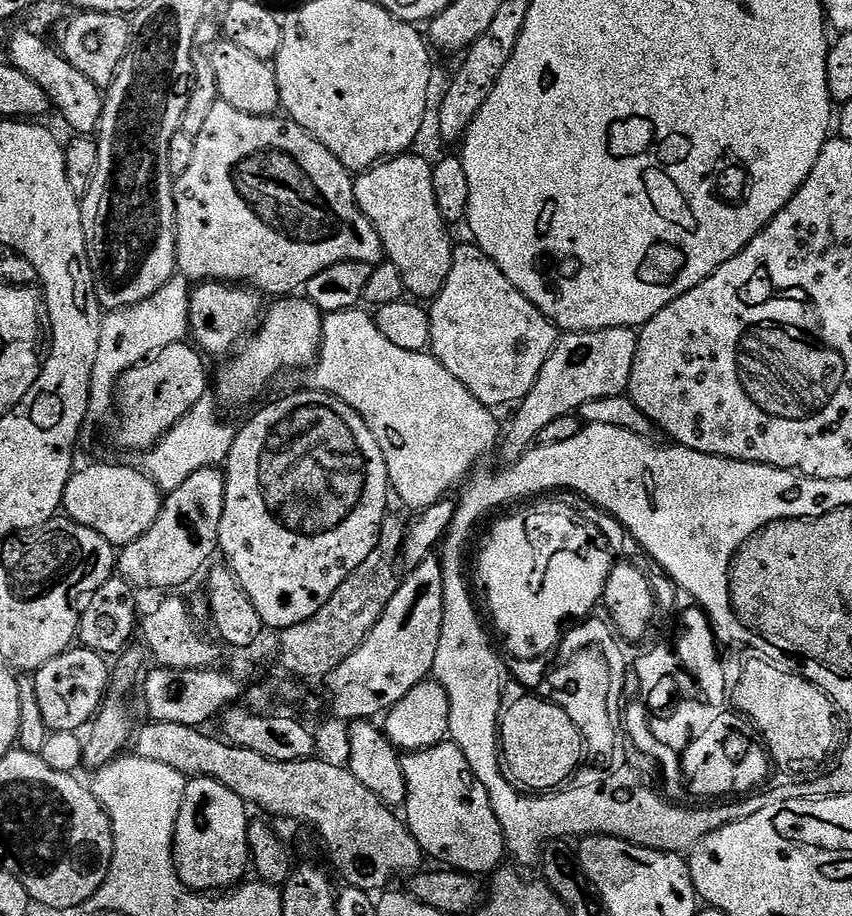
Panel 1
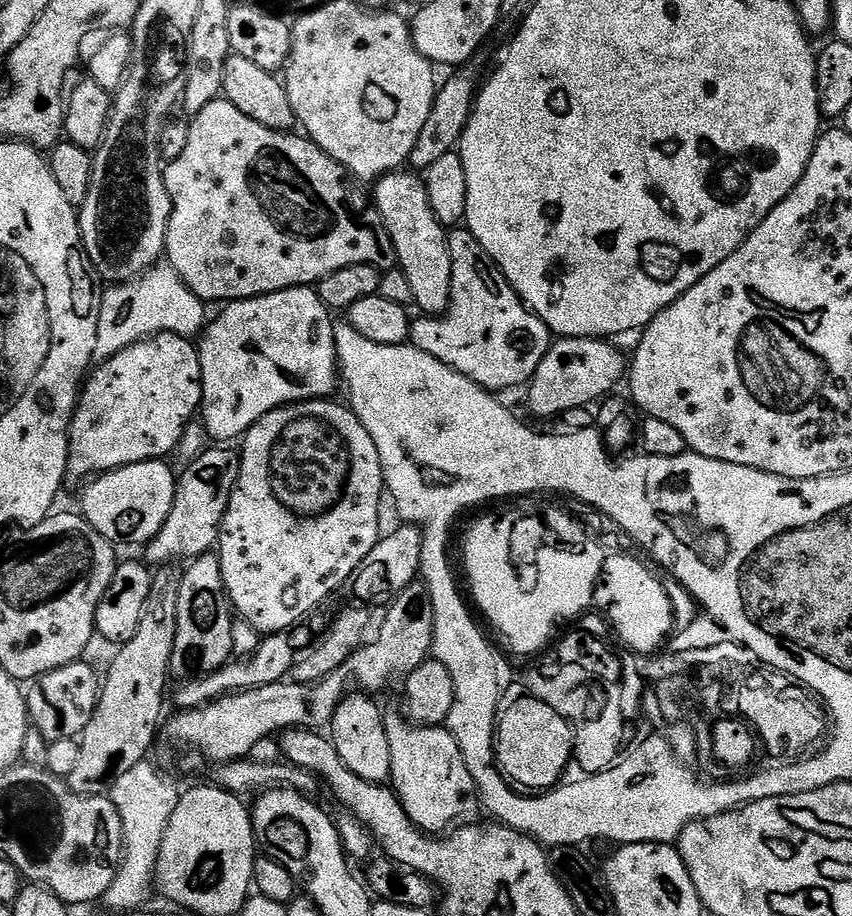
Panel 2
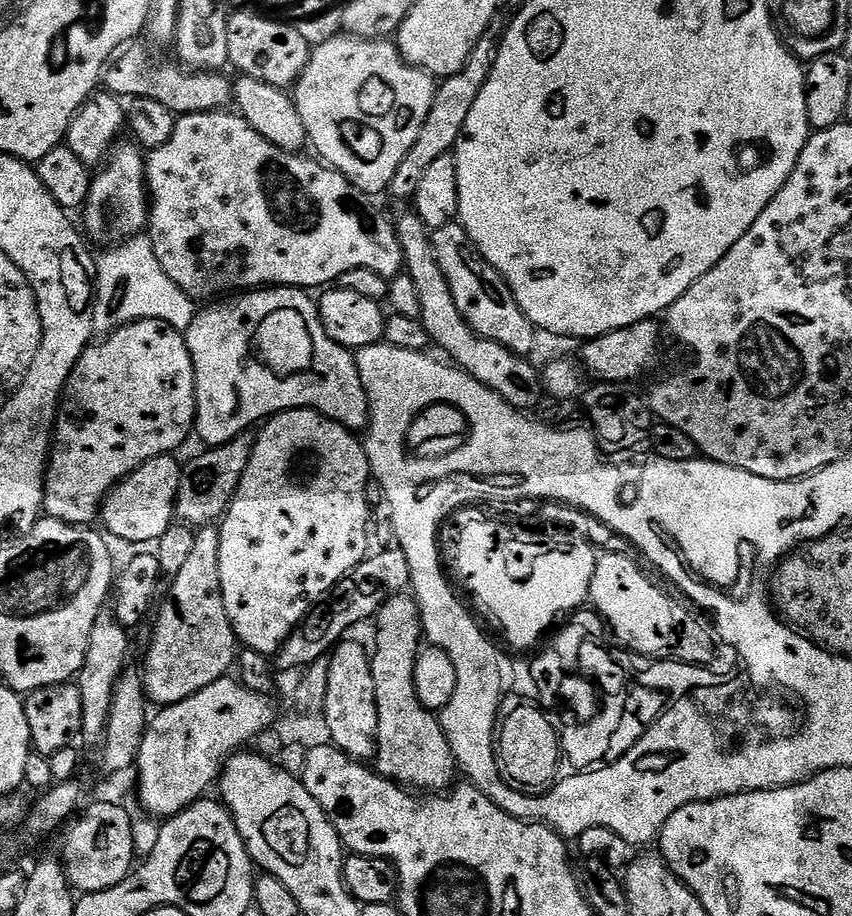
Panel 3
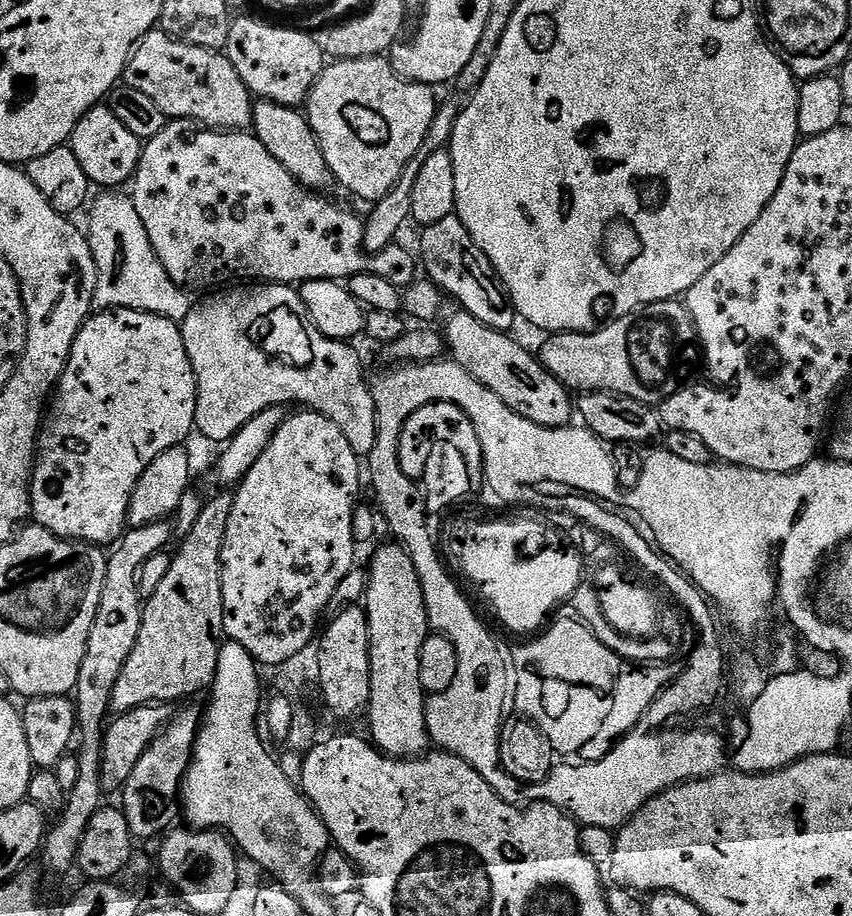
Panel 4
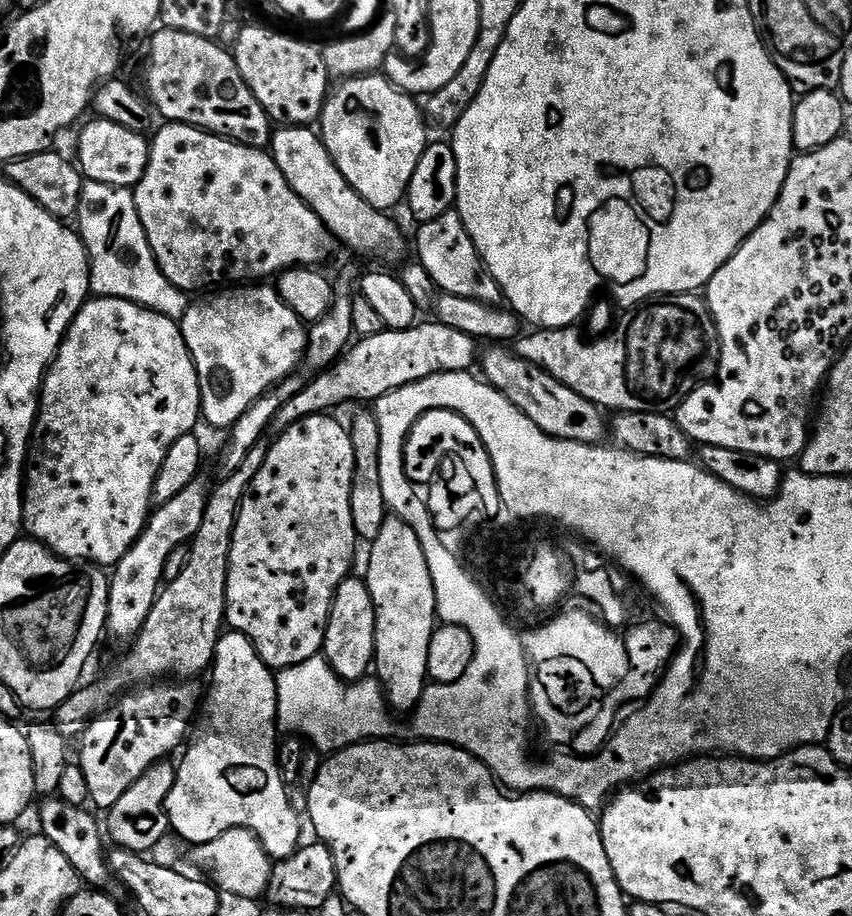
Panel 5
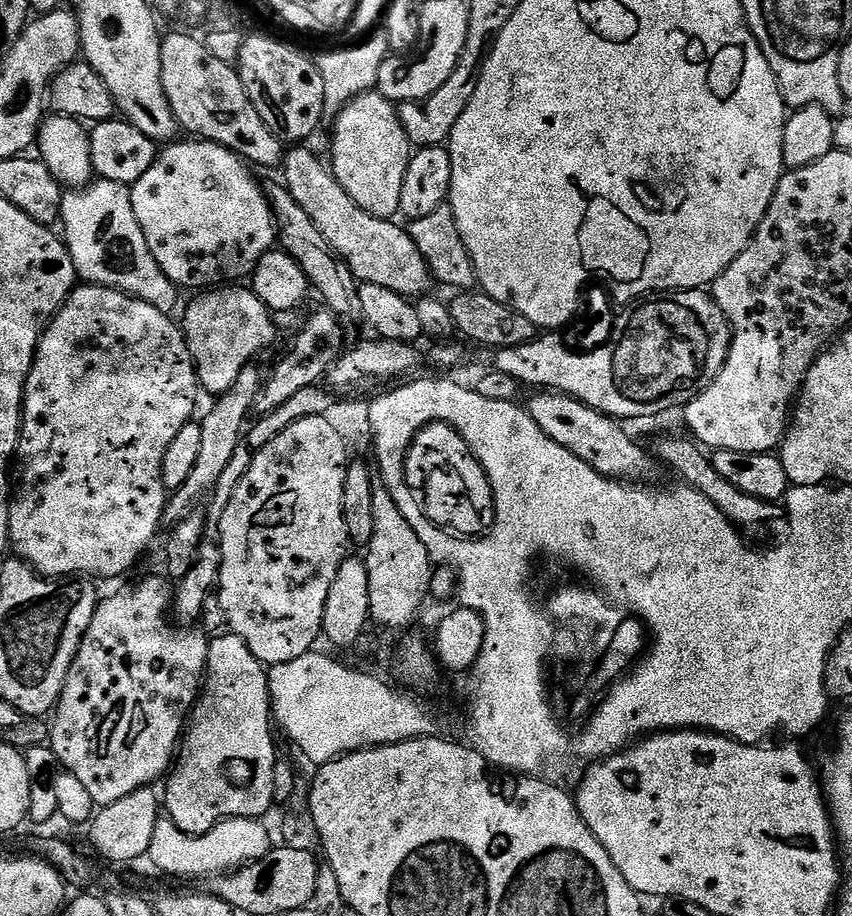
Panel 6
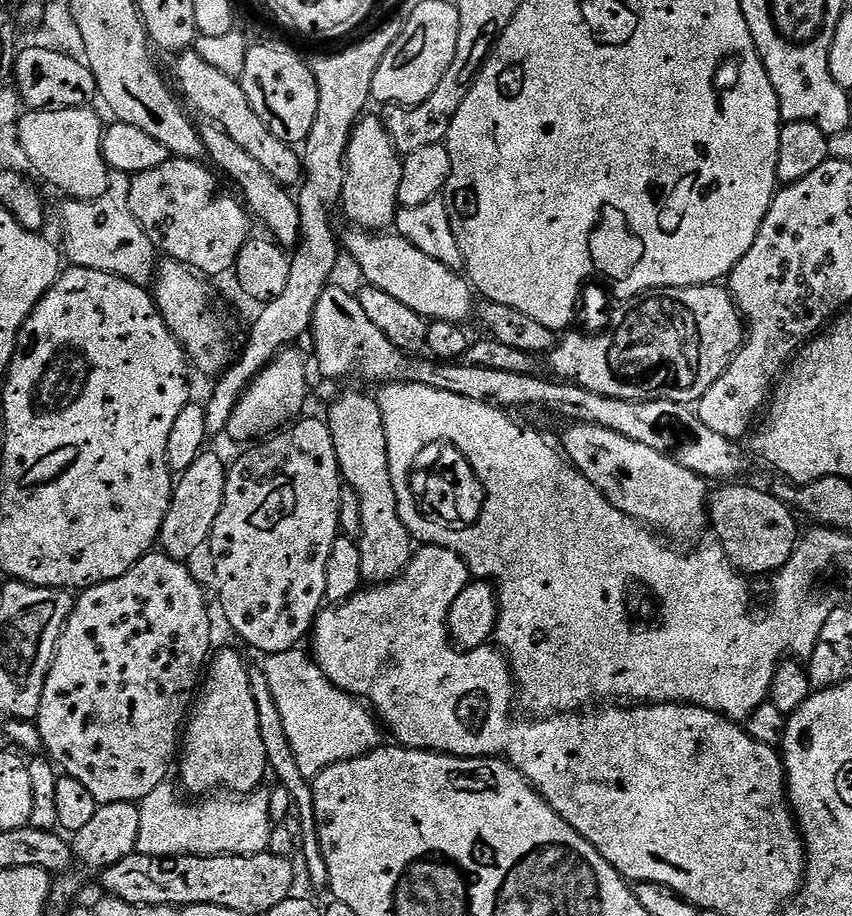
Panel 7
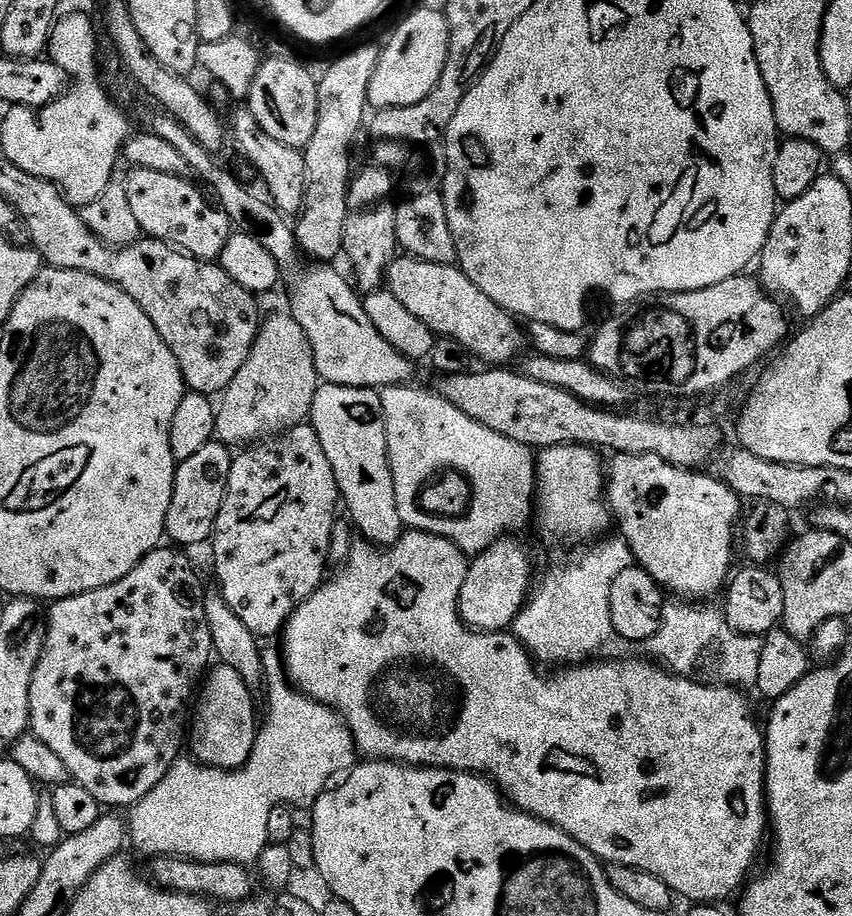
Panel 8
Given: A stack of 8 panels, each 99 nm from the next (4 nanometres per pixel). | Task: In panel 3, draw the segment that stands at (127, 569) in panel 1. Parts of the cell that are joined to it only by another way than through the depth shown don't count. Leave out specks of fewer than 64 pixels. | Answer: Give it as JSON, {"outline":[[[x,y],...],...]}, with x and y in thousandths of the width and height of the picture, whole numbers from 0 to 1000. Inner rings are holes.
{"outline":[[[295,475],[276,476],[270,483],[245,488],[244,493],[215,508],[207,540],[207,563],[222,574],[252,573],[272,550],[275,539],[284,526],[284,517],[293,504]]]}

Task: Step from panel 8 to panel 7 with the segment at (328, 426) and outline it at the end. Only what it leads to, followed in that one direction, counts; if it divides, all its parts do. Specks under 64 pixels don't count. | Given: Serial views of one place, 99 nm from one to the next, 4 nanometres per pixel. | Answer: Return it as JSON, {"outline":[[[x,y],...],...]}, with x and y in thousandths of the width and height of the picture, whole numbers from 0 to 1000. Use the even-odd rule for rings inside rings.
{"outline":[[[400,431],[393,436],[387,444],[383,462],[387,474],[392,480],[392,491],[397,496],[397,509],[403,527],[420,539],[420,552],[425,552],[425,584],[421,587],[421,598],[424,600],[424,631],[432,640],[440,640],[446,636],[454,636],[464,633],[479,621],[480,614],[486,606],[486,586],[472,570],[469,558],[467,557],[467,544],[465,534],[460,525],[460,503],[453,487],[453,469],[448,461],[448,448],[440,436],[432,432]]]}

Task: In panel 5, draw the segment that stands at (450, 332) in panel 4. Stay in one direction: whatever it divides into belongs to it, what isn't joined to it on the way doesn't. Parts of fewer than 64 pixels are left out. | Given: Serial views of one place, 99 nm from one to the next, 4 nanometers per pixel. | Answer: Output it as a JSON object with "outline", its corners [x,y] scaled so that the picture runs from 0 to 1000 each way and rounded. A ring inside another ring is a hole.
{"outline":[[[577,378],[568,389],[563,402],[567,414],[580,426],[589,429],[631,469],[636,469],[642,476],[649,476],[656,480],[676,480],[681,485],[703,486],[708,476],[711,476],[711,454],[683,430],[669,426],[660,417],[655,417],[644,406],[635,402],[628,402],[619,393],[607,391],[595,379]]]}

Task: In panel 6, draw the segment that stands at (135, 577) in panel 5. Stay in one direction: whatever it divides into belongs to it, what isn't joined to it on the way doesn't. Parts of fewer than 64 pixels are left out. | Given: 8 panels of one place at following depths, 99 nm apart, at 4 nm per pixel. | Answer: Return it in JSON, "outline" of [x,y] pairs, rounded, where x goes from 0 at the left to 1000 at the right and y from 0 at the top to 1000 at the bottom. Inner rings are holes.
{"outline":[[[300,401],[286,402],[279,408],[275,419],[270,421],[270,426],[257,429],[252,433],[254,442],[241,452],[239,459],[234,460],[237,469],[237,488],[235,488],[232,500],[228,504],[228,513],[223,513],[223,522],[218,522],[218,526],[214,526],[214,531],[205,534],[197,543],[197,548],[192,552],[191,571],[194,573],[205,574],[209,569],[217,568],[229,556],[225,553],[239,540],[241,545],[250,536],[257,524],[257,519],[269,508],[270,500],[275,498],[276,489],[282,486],[284,477],[288,475],[289,464],[292,462],[291,449],[295,451],[299,447],[303,430],[310,424],[311,403]]]}

